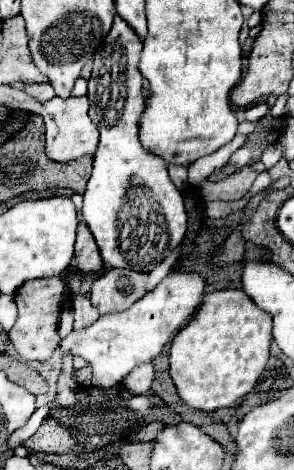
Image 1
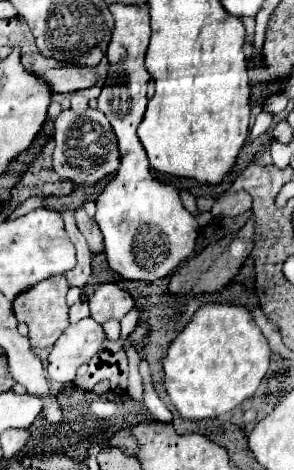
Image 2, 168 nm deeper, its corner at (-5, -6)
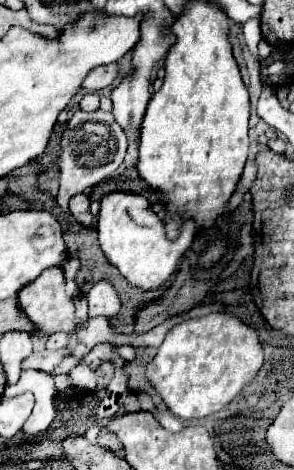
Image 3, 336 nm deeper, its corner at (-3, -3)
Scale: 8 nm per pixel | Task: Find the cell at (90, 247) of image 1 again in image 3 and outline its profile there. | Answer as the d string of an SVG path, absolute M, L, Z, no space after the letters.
M82 192L70 198L70 212L74 214L74 218L84 224L86 228L90 228L94 224L94 218L90 214L90 194Z

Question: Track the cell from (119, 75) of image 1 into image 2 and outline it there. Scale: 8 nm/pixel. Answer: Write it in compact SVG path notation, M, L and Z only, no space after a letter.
M114 3L110 11L116 25L108 45L108 79L98 97L98 109L108 117L116 133L120 167L96 199L94 221L104 235L104 253L110 269L124 279L154 281L172 273L194 251L198 225L194 215L182 205L178 189L152 175L148 157L136 135L148 103L146 89L150 75L144 67L150 41L148 7Z

